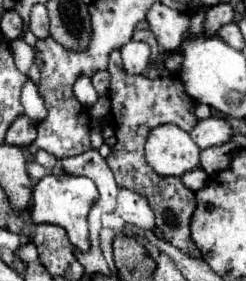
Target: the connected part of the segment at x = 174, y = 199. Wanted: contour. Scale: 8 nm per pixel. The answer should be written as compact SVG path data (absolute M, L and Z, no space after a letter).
M114 50L108 58L108 72L112 76L110 102L112 102L112 122L114 122L118 142L116 142L116 146L112 146L112 152L106 158L106 162L108 162L110 170L114 172L118 186L128 188L136 194L142 194L148 200L148 204L156 216L154 234L158 238L170 242L178 250L186 252L188 256L198 258L200 250L196 248L196 244L190 238L190 218L192 218L192 212L196 210L194 192L188 190L180 178L158 176L146 164L146 158L144 158L144 142L146 142L148 132L154 126L172 122L172 124L184 128L186 132L190 132L196 126L196 122L198 122L198 118L194 116L196 102L192 98L188 98L182 80L176 76L160 76L160 78L152 80L148 76L126 74L122 68L118 50Z

